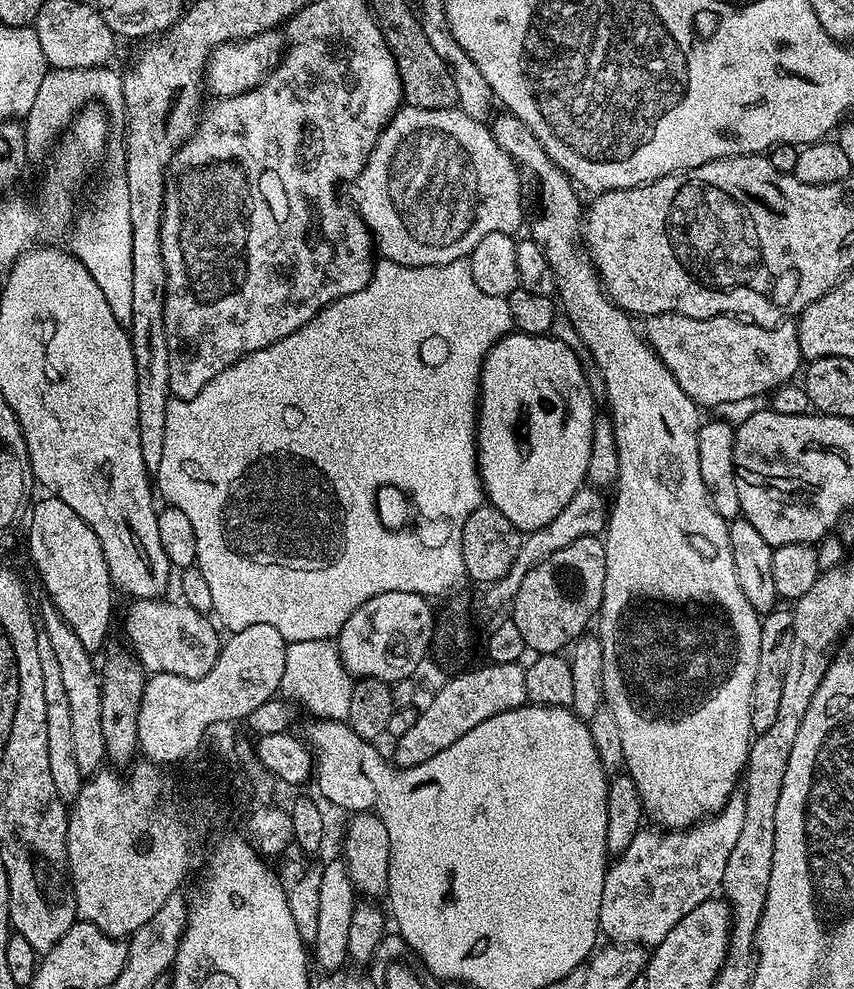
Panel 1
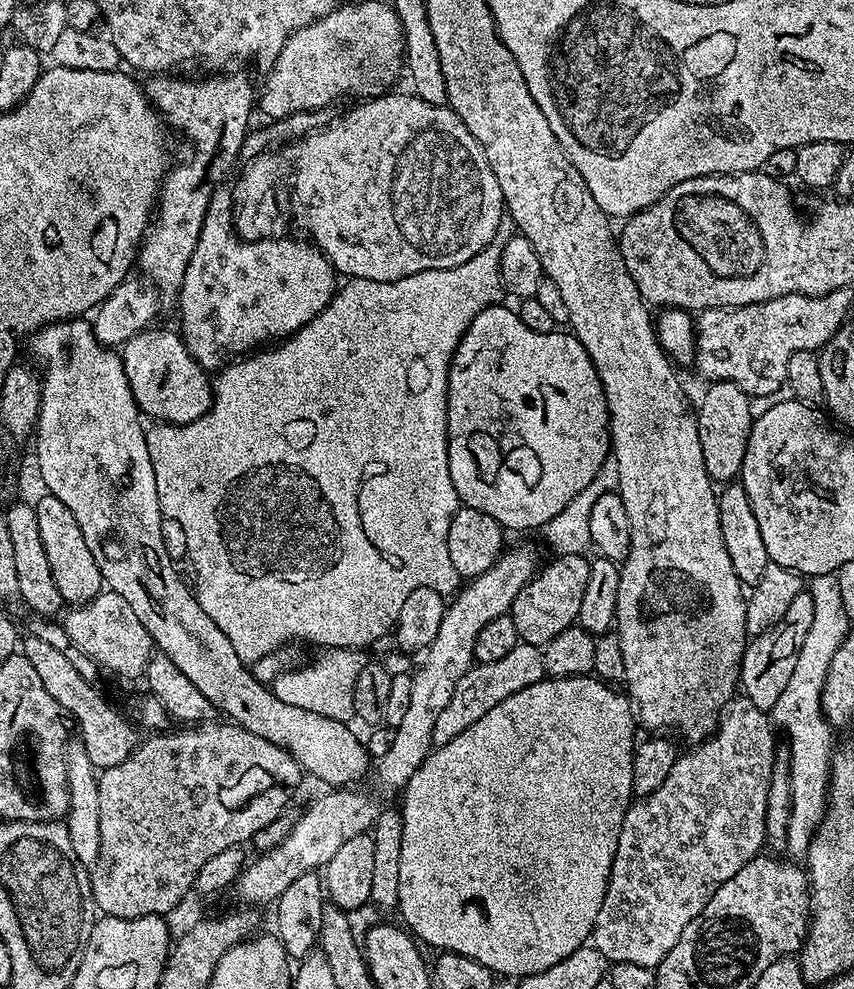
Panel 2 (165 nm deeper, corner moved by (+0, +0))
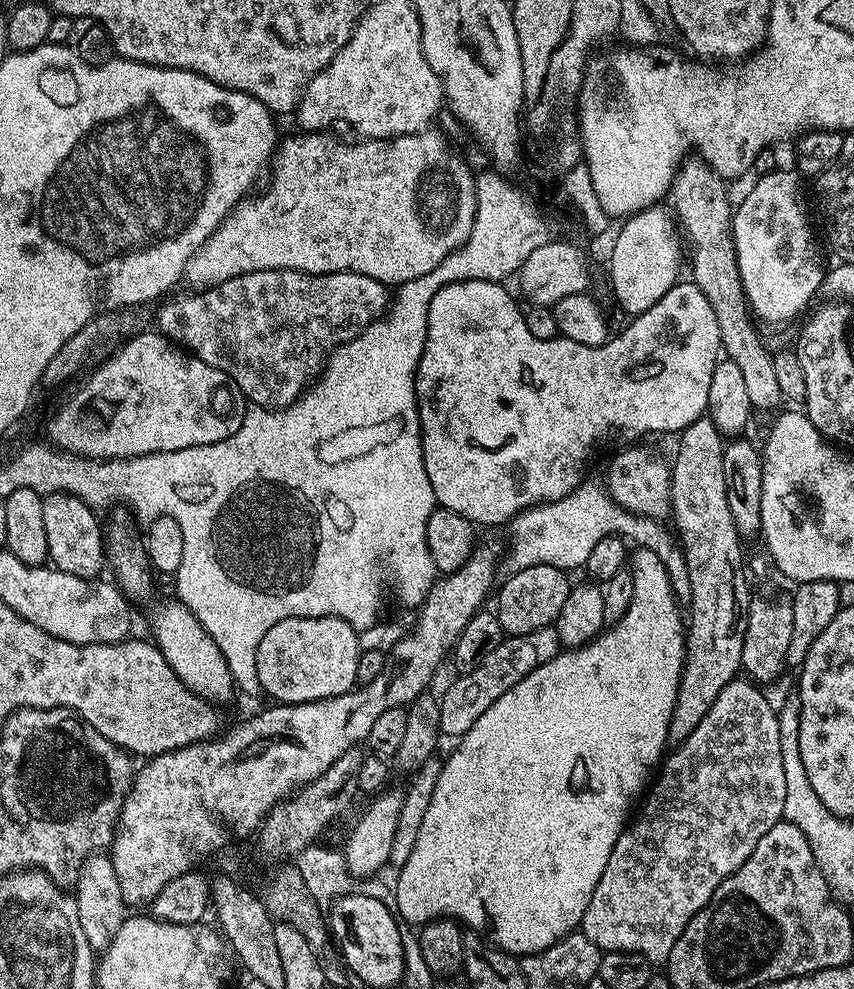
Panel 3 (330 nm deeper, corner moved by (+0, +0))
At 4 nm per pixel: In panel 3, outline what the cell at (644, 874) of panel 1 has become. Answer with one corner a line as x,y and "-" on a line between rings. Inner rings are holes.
737,678
728,683
726,690
722,690
722,694
718,694
718,698
714,698
714,706
710,706
710,710
706,710
706,718
702,718
702,722
698,722
698,726
694,726
692,733
673,751
676,753
672,757
669,755
663,761
662,767
655,777
655,780
657,779
656,785
653,786
652,793
650,793
651,788
647,793
647,796
649,795
648,801
645,802
640,817
637,820
635,817
625,827
614,850
610,850
610,862
606,862
606,870
602,870
602,878
598,882
598,886
594,886
594,894
590,898
590,906
586,906
582,925
584,936
590,938
590,942
594,942
604,952
633,952
634,954
642,954
642,958
649,960
653,966
667,965
670,950
674,950
674,942
678,942
678,938
682,938
682,930
686,930
688,923
708,905
714,890
718,890
718,886
722,886
722,882
726,882
726,878
730,878
730,874
734,874
734,870
738,870
738,866
742,866
742,862
746,862
746,858
750,858
750,854
754,854
754,846
758,846
758,842
766,835
766,830
770,830
770,826
777,824
783,817
786,771
782,766
779,718
777,709
774,706
772,708
771,702
759,690
761,691
751,679

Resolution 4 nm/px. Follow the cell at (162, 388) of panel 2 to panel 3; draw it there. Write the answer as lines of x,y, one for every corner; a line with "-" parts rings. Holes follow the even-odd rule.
159,331
144,332
141,336
136,336
133,340
125,339
120,349
109,358
105,364
100,364
88,377
85,375
79,381
80,385
69,394
64,400
64,405
53,414
48,420
48,436
51,447
62,452
71,453
73,456
80,456
90,460
132,460
135,456
145,456
155,452
173,452
174,450
186,450
190,446
206,446
214,442
222,442
242,426
242,418
246,411
246,401
244,395
240,393
240,388
233,384
231,378
222,374
214,366
202,362
191,352
185,352
183,348
172,343
166,336
160,335

